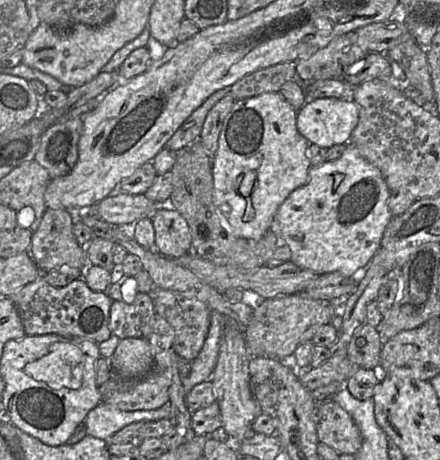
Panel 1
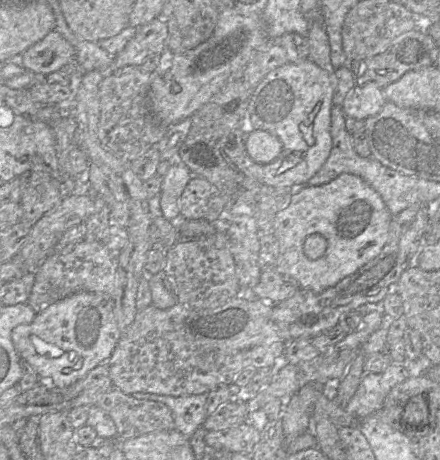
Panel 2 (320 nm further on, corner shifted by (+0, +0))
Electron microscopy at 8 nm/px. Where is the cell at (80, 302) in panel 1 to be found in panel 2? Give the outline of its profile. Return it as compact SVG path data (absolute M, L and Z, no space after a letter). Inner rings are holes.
M82 240L74 246L52 252L35 270L34 284L27 304L38 314L49 305L80 292L105 294L115 302L118 254L102 241Z

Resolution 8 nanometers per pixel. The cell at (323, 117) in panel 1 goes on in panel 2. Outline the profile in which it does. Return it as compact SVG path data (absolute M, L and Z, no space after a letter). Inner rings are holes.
M370 81L362 86L356 85L343 100L341 109L346 117L366 120L378 114L386 101L383 88Z

